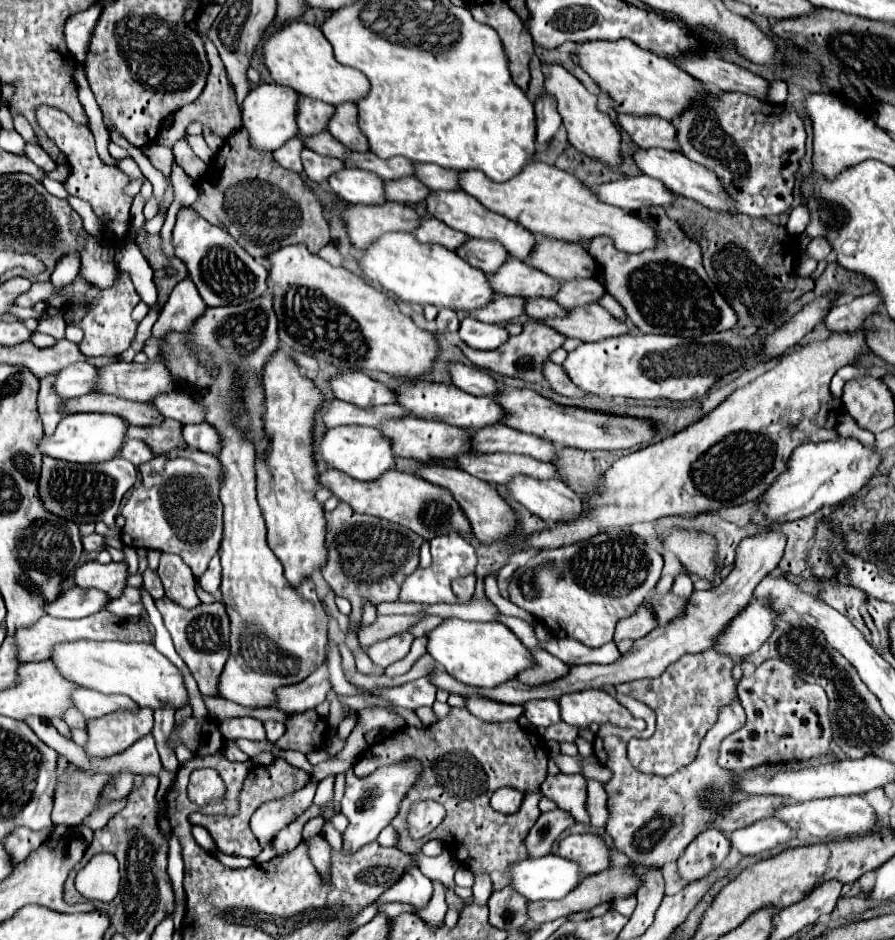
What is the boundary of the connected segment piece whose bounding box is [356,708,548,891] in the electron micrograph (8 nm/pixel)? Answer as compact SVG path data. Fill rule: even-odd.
M452 708L452 712L456 712L456 720L440 720L434 724L440 728L440 738L436 738L430 730L404 726L402 730L374 742L366 754L362 754L362 760L356 762L356 776L370 776L380 766L400 764L410 758L420 760L420 778L408 790L400 802L398 814L390 822L398 832L396 846L408 854L418 854L424 842L442 840L446 846L452 846L458 862L474 874L488 872L493 890L498 891L509 885L508 864L528 858L524 840L540 816L538 800L542 794L538 786L548 776L548 752L544 742L538 736L534 740L532 734L522 730L518 722L488 724L484 720L476 720L476 716L472 716L466 708ZM504 786L526 792L520 812L512 816L500 814L490 806L490 796ZM414 800L436 800L446 808L444 821L424 840L412 840L406 832L406 814Z

